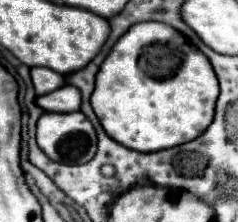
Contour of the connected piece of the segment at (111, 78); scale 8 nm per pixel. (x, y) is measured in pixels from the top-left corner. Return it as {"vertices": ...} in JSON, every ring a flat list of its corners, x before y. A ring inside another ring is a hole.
{"vertices":[[140,22,128,28,102,62,96,76,96,90,92,94,92,108,106,134,118,144,138,152,156,152,198,138,214,118,218,94,218,78,210,60,192,46,182,32,162,22]]}

